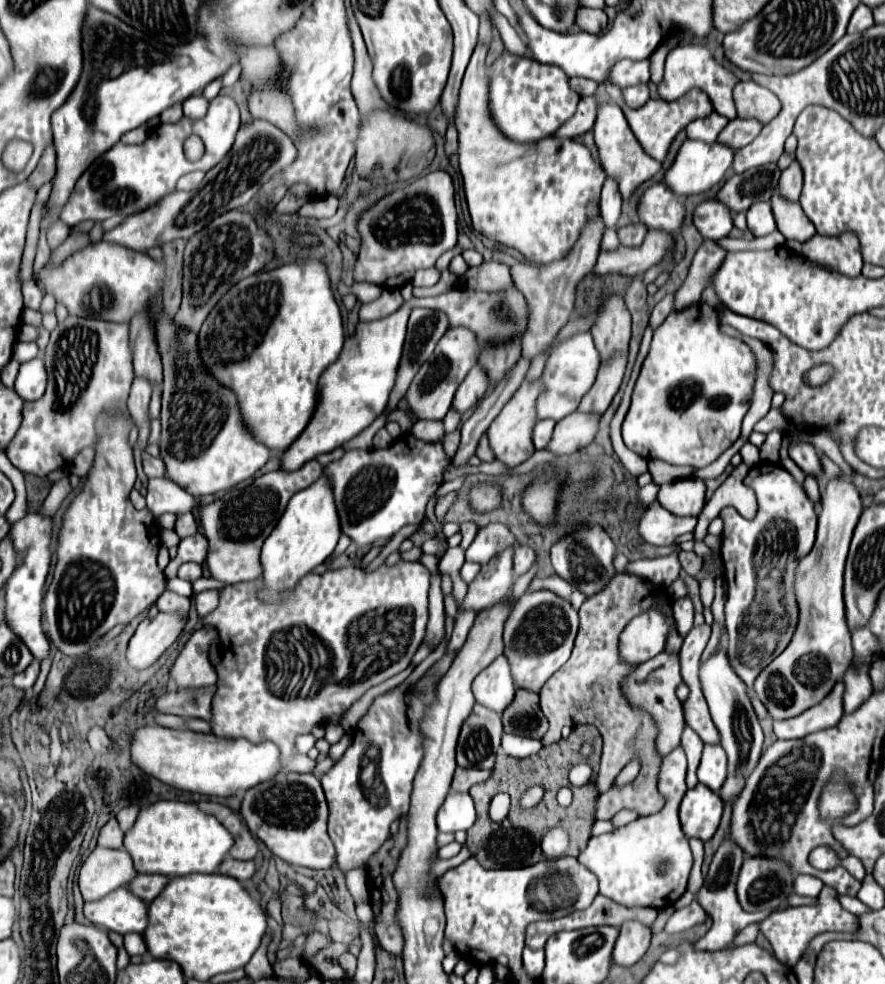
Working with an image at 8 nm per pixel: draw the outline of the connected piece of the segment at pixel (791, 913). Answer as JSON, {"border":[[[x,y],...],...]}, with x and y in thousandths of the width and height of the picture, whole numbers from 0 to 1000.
{"border":[[[929,901],[922,921],[888,922],[881,926],[870,928],[863,936],[859,936],[859,948],[870,956],[875,971],[879,977],[884,977],[890,983],[899,983],[899,977],[911,968],[918,952],[930,947],[967,948],[969,946],[969,932],[958,928],[954,922],[949,922],[947,908],[938,901]]]}

